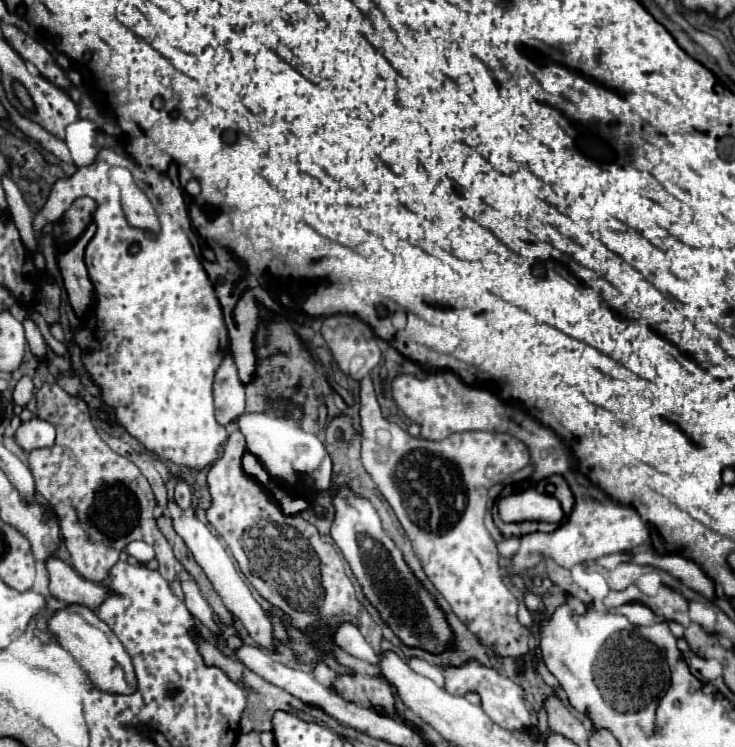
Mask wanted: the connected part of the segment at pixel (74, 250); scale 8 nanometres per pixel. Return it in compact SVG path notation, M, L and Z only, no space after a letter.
M92 222L73 246L57 252L57 264L69 294L69 302L73 310L77 312L77 316L83 316L93 302L93 286L83 262L83 250L95 235L96 230L96 224Z

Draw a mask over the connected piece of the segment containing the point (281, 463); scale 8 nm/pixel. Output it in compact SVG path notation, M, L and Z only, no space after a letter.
M243 414L239 418L239 428L247 438L247 450L263 462L271 476L297 472L313 478L315 490L331 488L331 458L317 436L303 432L295 422L275 414Z

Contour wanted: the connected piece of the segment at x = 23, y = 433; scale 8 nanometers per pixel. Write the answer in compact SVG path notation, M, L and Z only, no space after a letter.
M33 416L29 422L23 422L17 428L15 440L27 452L37 450L37 448L45 448L55 442L55 428L49 422L43 422L41 418Z

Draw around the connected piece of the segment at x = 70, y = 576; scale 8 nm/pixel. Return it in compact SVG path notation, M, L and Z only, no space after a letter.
M49 558L45 566L49 572L49 592L65 604L81 604L89 610L97 610L107 598L107 588L103 584L85 580L63 560Z

